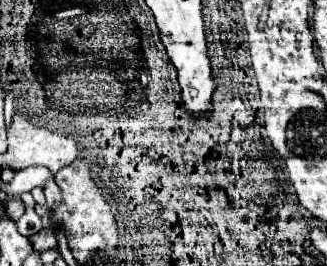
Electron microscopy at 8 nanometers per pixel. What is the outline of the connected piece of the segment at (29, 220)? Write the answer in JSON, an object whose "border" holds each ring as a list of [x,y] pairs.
{"border":[[[25,192],[25,194],[21,194],[21,198],[23,198],[23,202],[25,202],[25,214],[17,220],[17,228],[19,228],[25,236],[31,236],[31,234],[39,232],[39,230],[43,228],[43,224],[41,224],[39,214],[35,212],[35,200],[33,200],[33,196],[31,196],[29,192]]]}

